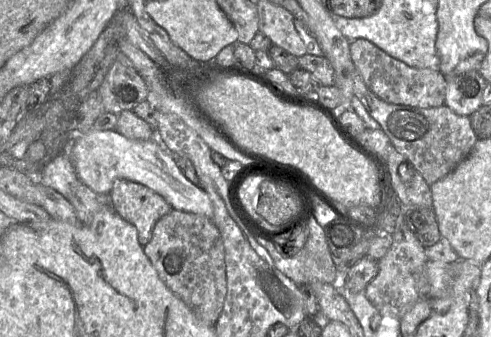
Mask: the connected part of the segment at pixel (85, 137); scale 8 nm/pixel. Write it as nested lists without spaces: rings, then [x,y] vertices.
[[[96,130],[77,133],[70,140],[70,160],[75,168],[79,180],[99,195],[109,195],[113,183],[118,179],[142,184],[161,195],[172,209],[203,215],[213,221],[213,205],[209,195],[200,186],[190,182],[173,159],[173,152],[169,152],[155,135],[150,140],[132,140],[121,135],[116,130]]]

